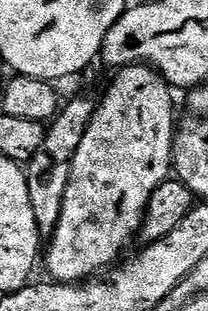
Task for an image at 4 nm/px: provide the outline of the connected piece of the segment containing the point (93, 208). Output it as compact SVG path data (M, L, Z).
M134 64L134 65L128 65L122 69L119 70L115 74L116 77L112 81L112 86L109 87L108 90L104 93L104 98L99 98L98 104L96 106L96 110L94 111L94 115L90 119L90 127L86 127L86 135L82 135L82 143L78 143L78 151L74 151L74 163L70 167L70 183L66 183L66 199L62 199L62 219L58 219L58 223L56 224L56 229L53 231L53 233L50 235L50 240L52 241L49 243L47 242L46 245L46 255L48 251L48 273L53 282L56 283L79 283L81 281L87 281L88 278L96 276L97 273L117 264L121 260L122 255L120 255L120 252L123 251L124 248L127 247L128 244L132 241L132 236L139 234L142 229L142 222L144 219L145 212L147 210L148 204L150 203L150 199L154 195L154 191L159 187L163 181L169 180L170 174L173 172L172 167L172 142L174 140L174 134L178 128L178 120L176 121L176 113L174 110L172 110L172 94L173 90L170 88L167 81L165 81L159 73L156 72L154 68L151 67L151 65L147 64Z

